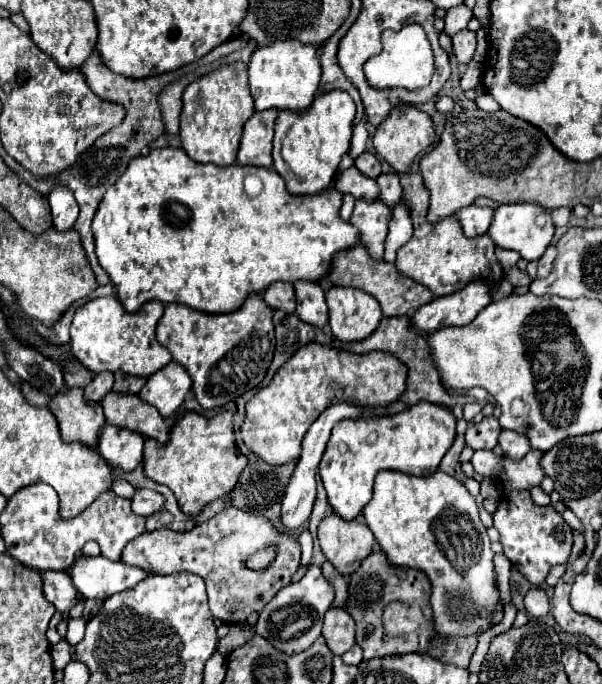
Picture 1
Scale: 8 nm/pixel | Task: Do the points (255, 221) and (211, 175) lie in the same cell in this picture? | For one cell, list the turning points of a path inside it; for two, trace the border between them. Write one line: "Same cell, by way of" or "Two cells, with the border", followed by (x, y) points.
Same cell, by way of (231, 195)

